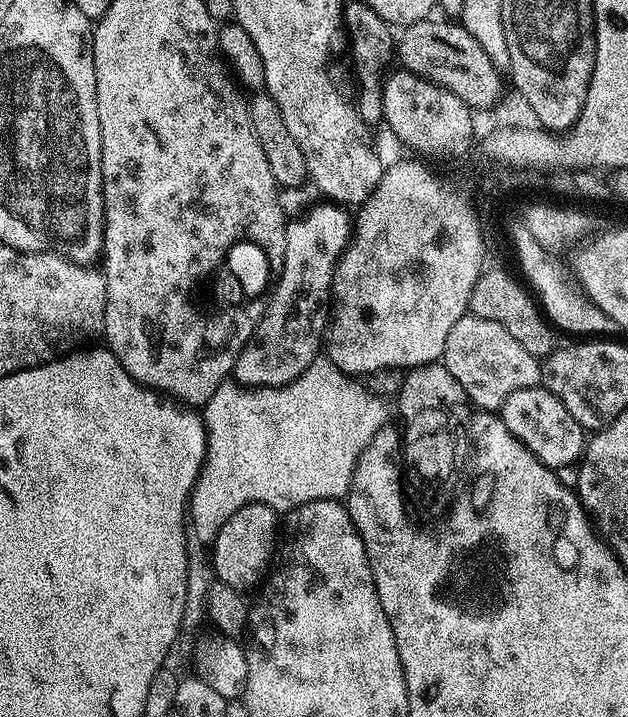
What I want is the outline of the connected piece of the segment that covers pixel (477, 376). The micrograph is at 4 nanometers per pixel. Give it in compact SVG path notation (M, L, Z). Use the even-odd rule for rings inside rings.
M471 314L458 318L458 322L454 322L450 332L446 334L442 363L446 370L450 370L450 374L454 374L458 386L462 386L465 397L469 401L472 399L477 404L475 407L480 410L498 410L504 405L504 400L513 390L535 388L542 380L541 361L532 356L530 350L526 350L526 346L522 346L522 342L518 342L511 336L510 330L506 330L506 326Z

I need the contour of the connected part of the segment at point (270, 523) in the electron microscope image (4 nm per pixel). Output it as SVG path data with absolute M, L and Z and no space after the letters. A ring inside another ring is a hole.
M265 504L242 506L242 510L226 518L226 526L218 530L215 540L210 545L210 563L215 579L219 583L229 584L241 590L249 590L248 588L252 587L255 589L261 583L265 573L269 571L270 561L273 559L277 544L277 509Z

